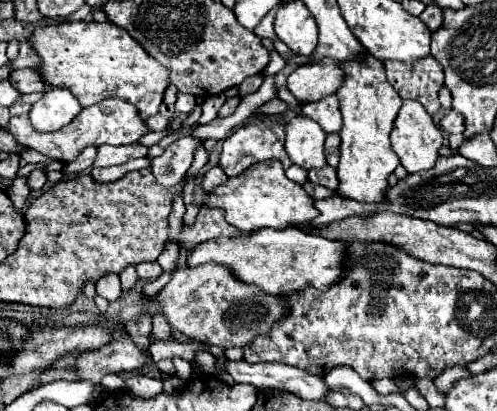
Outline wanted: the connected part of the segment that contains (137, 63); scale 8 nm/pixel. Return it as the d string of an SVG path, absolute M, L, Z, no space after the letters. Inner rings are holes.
M58 21L52 25L38 25L28 41L40 55L40 75L44 83L70 89L82 107L118 97L134 105L144 121L158 113L168 87L168 69L158 65L158 61L132 41L126 29L114 23Z

